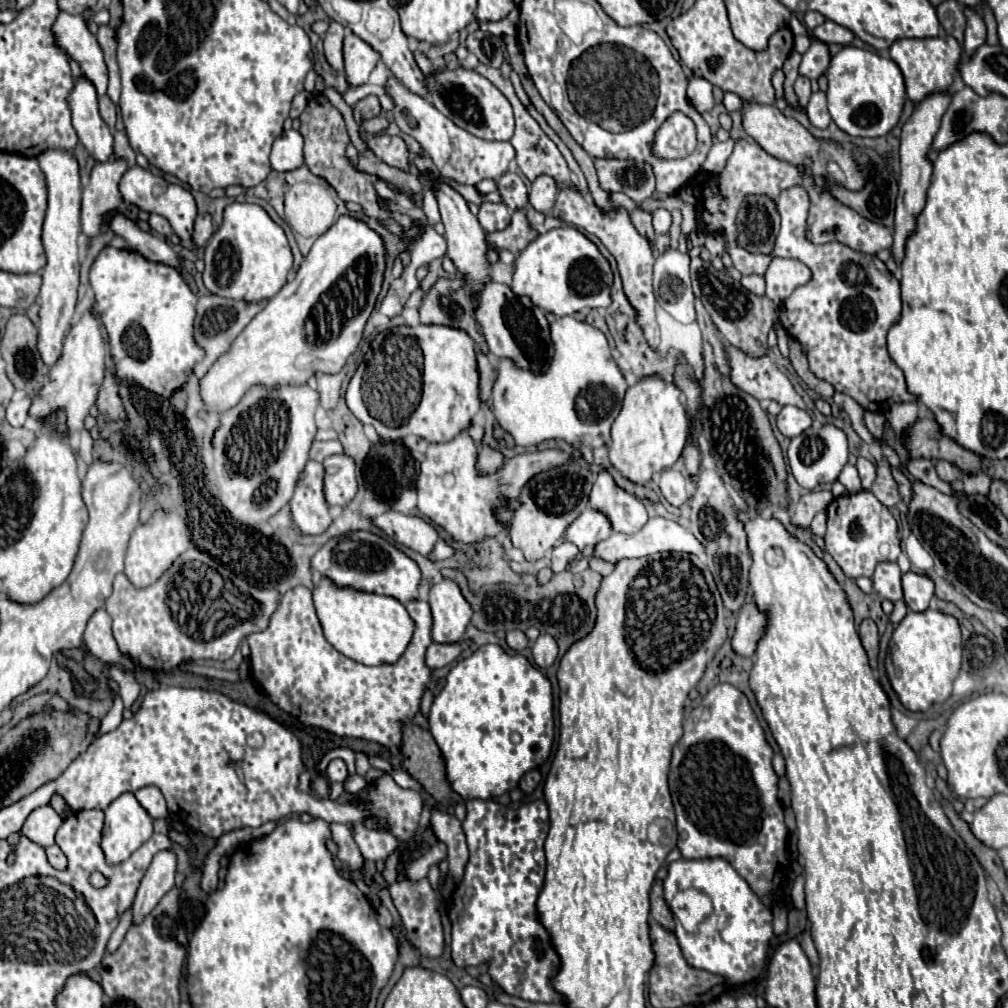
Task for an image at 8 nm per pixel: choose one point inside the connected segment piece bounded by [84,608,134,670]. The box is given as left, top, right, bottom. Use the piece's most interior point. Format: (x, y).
(98, 636)

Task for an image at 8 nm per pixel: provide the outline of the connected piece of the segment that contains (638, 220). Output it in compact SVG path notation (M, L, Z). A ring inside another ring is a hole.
M634 210L634 212L630 212L630 218L632 218L632 224L636 226L636 230L642 236L646 236L650 240L650 244L654 246L656 234L652 230L652 214L650 212L644 212L644 210Z

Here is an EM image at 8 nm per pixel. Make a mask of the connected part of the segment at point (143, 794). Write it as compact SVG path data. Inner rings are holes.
M144 786L140 790L136 790L134 794L138 798L138 802L148 810L148 814L152 818L166 818L168 810L166 810L166 802L162 792L156 786Z

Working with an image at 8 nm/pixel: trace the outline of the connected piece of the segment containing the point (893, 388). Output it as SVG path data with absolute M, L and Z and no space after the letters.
M794 186L780 194L778 202L778 214L780 214L780 234L776 236L772 254L780 258L798 258L812 270L812 280L792 292L782 302L780 308L780 322L786 328L786 332L800 342L804 348L810 370L836 386L840 382L840 390L848 394L854 400L876 400L876 402L916 402L916 396L908 392L902 370L892 362L886 350L886 334L890 326L894 326L900 318L902 304L900 304L900 282L892 276L892 272L884 266L882 260L876 256L870 256L870 262L864 254L850 250L848 246L842 246L838 242L826 244L826 246L814 246L806 238L806 218L808 218L808 194L804 188Z

